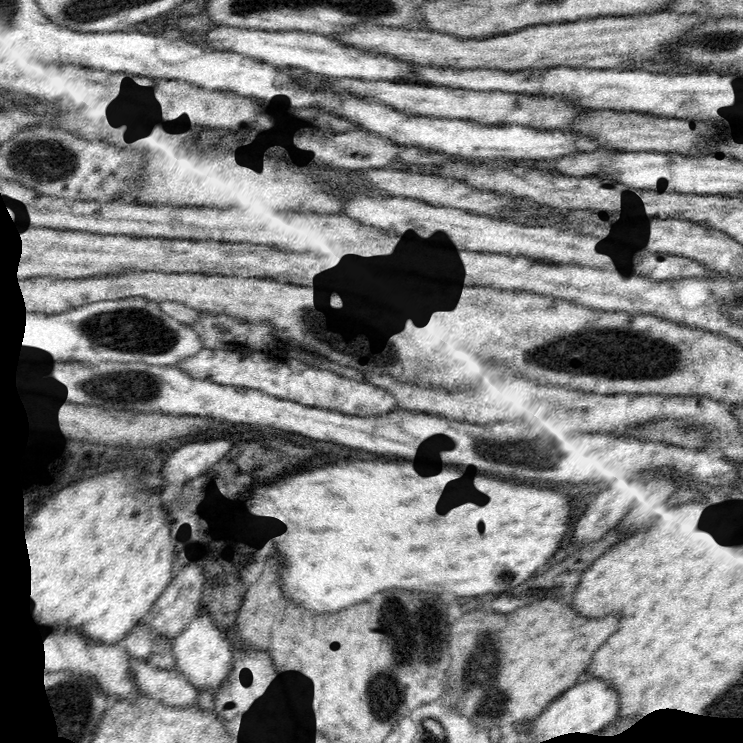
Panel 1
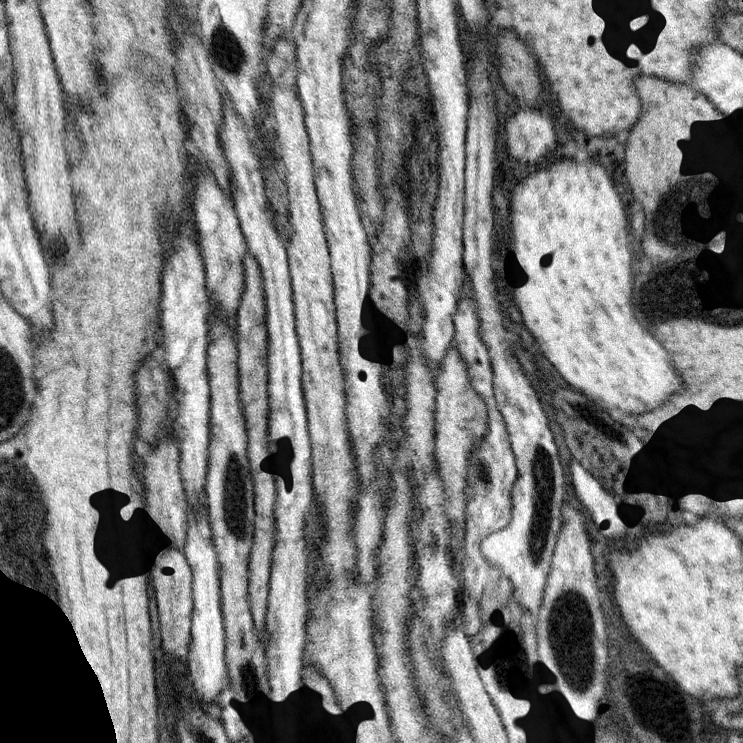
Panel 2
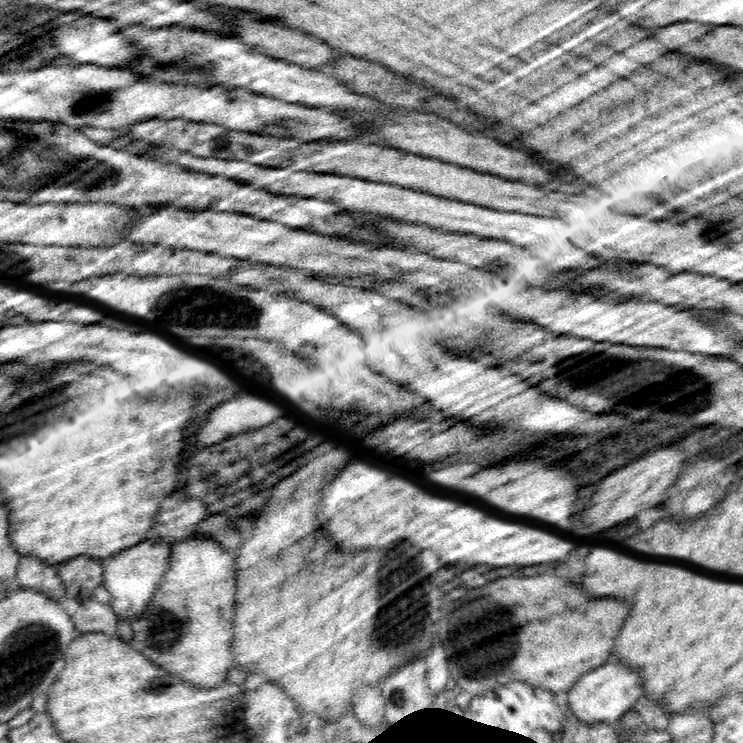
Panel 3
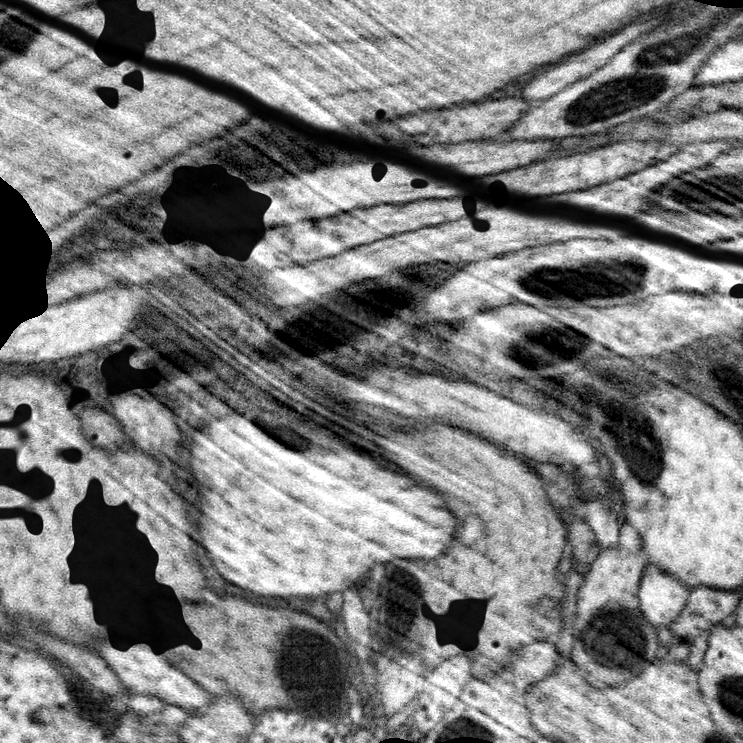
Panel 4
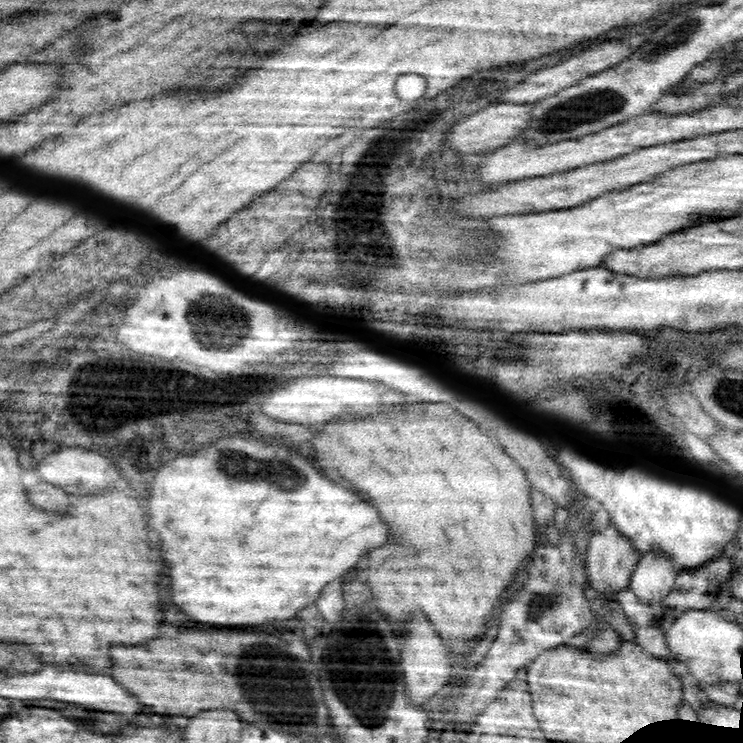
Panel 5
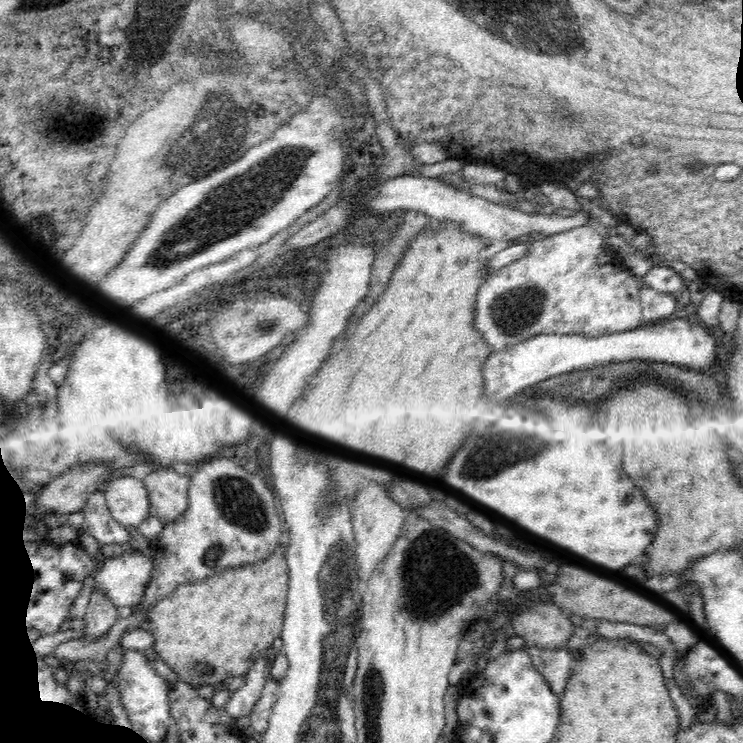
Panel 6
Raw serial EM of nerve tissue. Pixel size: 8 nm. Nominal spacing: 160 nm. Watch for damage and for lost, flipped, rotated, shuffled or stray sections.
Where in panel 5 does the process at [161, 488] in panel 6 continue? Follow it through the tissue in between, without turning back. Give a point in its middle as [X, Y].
[609, 562]

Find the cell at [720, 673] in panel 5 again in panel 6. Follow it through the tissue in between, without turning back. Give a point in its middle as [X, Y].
[124, 579]

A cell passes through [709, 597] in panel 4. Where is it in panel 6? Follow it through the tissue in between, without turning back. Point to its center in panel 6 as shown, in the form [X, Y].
[98, 521]

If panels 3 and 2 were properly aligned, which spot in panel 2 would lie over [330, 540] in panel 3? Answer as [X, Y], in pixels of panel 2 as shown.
[635, 369]

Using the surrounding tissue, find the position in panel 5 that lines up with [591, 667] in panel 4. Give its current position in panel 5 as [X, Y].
[589, 682]

